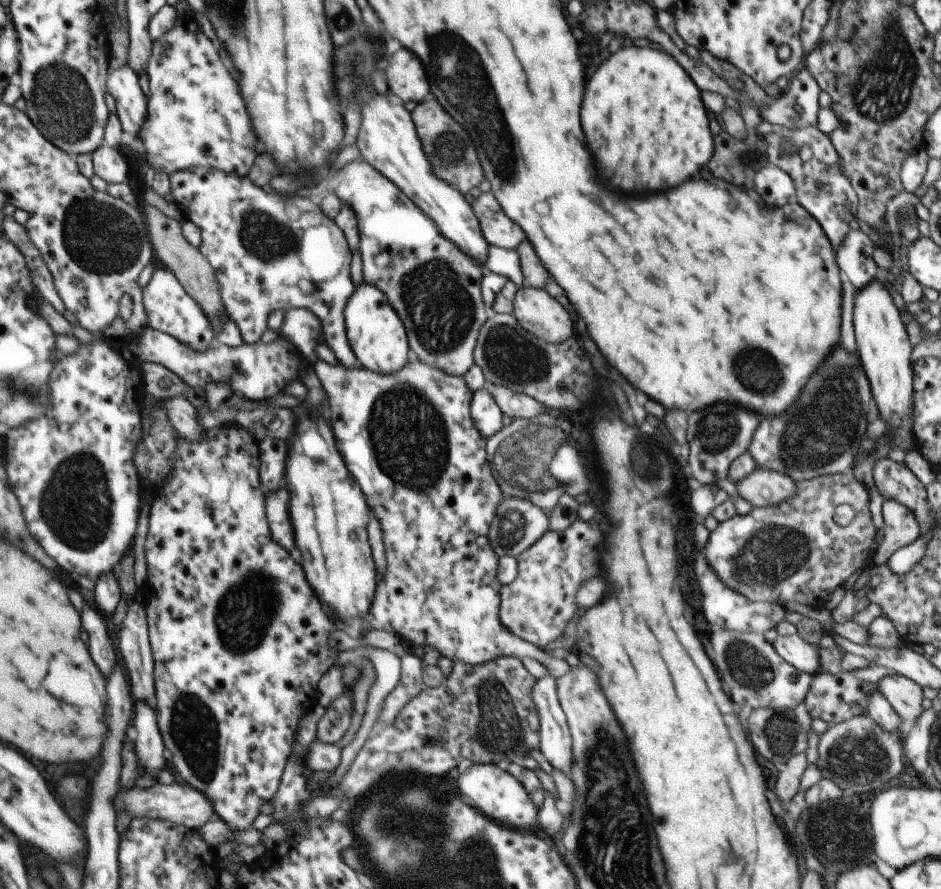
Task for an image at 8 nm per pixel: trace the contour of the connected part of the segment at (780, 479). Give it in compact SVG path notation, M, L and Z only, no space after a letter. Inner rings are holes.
M758 467L735 485L739 496L752 504L753 508L778 506L796 494L796 481L790 476Z

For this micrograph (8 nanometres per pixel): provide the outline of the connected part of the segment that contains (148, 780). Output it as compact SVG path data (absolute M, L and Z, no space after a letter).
M137 702L134 710L134 726L136 726L136 754L140 758L144 774L138 778L136 786L152 786L154 774L164 770L169 765L164 737L161 735L160 725L157 723L157 711L153 704Z

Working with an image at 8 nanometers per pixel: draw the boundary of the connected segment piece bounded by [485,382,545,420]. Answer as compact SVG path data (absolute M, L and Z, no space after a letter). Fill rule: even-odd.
M489 382L485 387L494 397L502 412L512 418L528 420L528 418L536 418L538 414L544 412L545 406L527 394L514 392L506 386L496 386Z

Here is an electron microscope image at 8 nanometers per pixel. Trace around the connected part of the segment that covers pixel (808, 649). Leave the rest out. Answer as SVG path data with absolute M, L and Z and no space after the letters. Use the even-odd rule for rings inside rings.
M798 633L792 636L780 636L773 641L776 652L802 672L815 674L819 670L819 646L804 642Z

